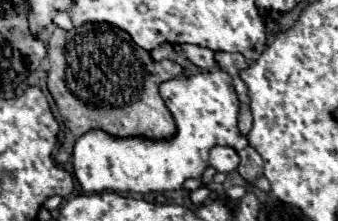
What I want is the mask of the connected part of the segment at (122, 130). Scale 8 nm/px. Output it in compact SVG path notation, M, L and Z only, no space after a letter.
M86 23L74 31L62 31L56 27L48 41L48 59L52 65L48 71L48 91L56 101L56 107L62 115L62 123L66 125L66 139L56 155L58 163L68 161L76 139L88 133L90 129L102 129L112 137L146 137L154 141L174 137L176 123L172 113L164 105L162 97L158 95L158 87L160 83L170 81L182 73L182 67L178 63L168 59L154 63L144 49L132 45L132 37L126 31L112 27L108 23Z

